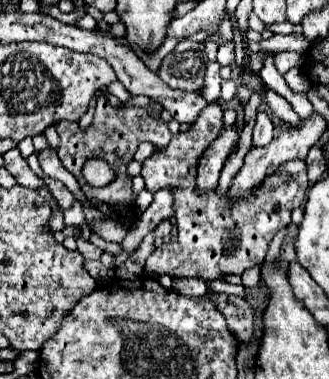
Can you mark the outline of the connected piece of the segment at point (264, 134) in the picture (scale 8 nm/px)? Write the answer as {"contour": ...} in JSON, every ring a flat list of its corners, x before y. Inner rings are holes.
{"contour":[[258,112,258,118,254,124,254,134,252,134,252,144,266,146,270,140,272,140,272,120,268,118,266,112]]}

